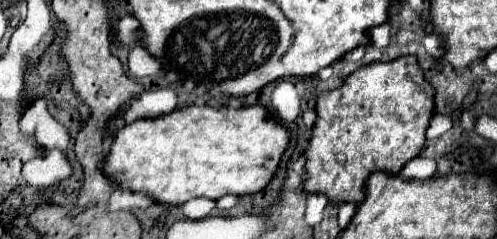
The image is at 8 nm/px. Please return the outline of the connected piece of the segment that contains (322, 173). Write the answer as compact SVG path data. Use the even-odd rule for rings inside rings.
M401 56L401 58L393 60L393 62L385 62L385 64L383 64L383 62L373 62L373 64L369 64L369 66L359 68L357 72L353 72L353 74L343 82L341 88L331 90L331 92L321 92L321 94L317 96L317 106L315 106L315 110L317 110L317 122L315 122L315 126L313 126L311 140L309 140L309 144L307 144L307 148L305 148L305 154L303 154L305 160L307 160L307 164L305 164L307 180L303 182L303 192L305 192L305 194L323 194L323 196L327 196L329 202L333 202L333 204L343 204L343 202L361 204L361 202L363 202L363 186L365 186L365 180L367 180L373 172L387 172L387 174L397 176L397 174L401 172L401 168L403 168L409 160L413 160L415 156L421 154L421 150L423 150L423 146L425 146L425 130L427 130L429 120L431 120L431 116L433 116L433 88L425 82L423 72L421 72L421 68L417 66L415 56Z

